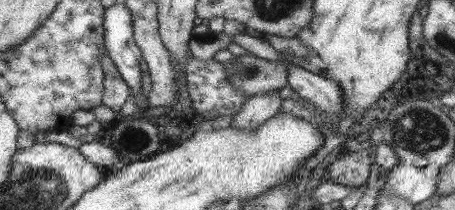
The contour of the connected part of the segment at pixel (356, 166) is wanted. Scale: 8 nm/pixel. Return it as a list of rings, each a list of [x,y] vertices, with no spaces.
[[[369,151],[344,152],[326,169],[327,180],[347,187],[360,187],[367,184],[370,167],[373,163]]]

